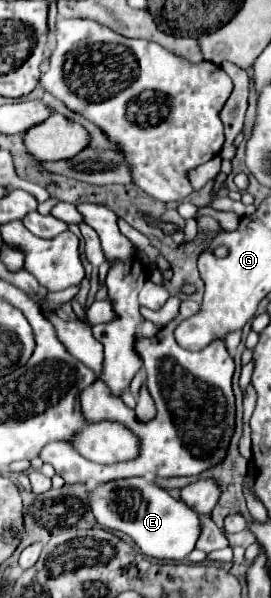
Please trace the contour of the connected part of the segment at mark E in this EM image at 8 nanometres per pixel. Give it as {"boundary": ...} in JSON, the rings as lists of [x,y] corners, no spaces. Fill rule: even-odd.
{"boundary":[[[122,478],[102,484],[90,490],[88,504],[100,526],[128,534],[152,558],[184,560],[200,536],[200,514],[146,478]]]}

